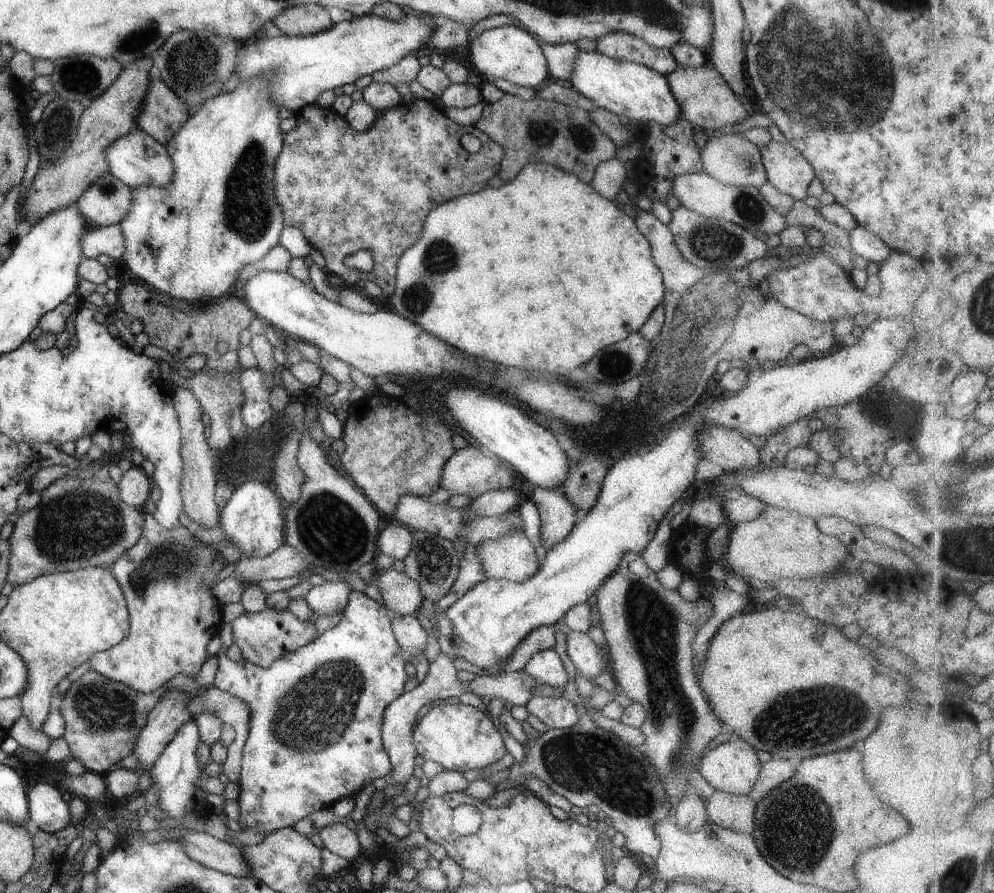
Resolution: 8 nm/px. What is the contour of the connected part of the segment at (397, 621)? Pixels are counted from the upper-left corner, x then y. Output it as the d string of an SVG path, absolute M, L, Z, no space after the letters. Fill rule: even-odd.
M416 614L394 615L390 623L395 640L405 655L422 654L427 633L417 620Z

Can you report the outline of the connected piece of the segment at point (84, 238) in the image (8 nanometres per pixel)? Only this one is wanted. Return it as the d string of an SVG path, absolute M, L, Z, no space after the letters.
M118 224L109 226L89 225L79 238L81 254L84 258L95 259L99 255L121 258L123 236Z

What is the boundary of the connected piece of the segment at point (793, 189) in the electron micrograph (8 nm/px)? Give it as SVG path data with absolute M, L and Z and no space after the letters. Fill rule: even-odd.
M771 139L764 147L758 148L760 159L764 165L767 181L771 183L773 188L777 188L779 192L791 196L794 201L802 200L805 194L805 188L809 181L815 176L811 164L791 146L787 141L777 142Z

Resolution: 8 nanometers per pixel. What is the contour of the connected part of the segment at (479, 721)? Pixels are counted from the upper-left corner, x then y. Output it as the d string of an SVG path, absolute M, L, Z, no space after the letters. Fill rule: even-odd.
M461 703L435 705L418 721L412 735L415 754L424 761L433 761L444 770L463 773L496 762L506 753L503 738L493 722L474 707Z

